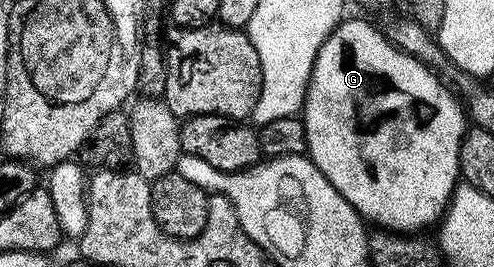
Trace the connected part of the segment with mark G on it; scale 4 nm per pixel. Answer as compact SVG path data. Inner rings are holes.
M344 17L335 27L335 31L321 44L311 69L311 78L307 82L307 95L303 101L301 117L307 137L307 154L311 163L323 173L325 180L329 180L329 184L333 184L333 188L337 188L337 192L341 192L341 196L345 196L345 200L349 200L349 204L353 204L353 208L372 227L375 225L375 228L382 228L384 231L394 232L400 236L411 236L414 235L411 234L414 230L423 230L426 226L431 225L434 227L447 213L451 196L457 190L455 181L458 183L461 178L459 149L461 140L469 129L469 119L465 113L465 107L453 93L450 85L436 71L411 54L406 54L404 50L394 46L384 31L378 30L373 23L366 22L363 18Z

